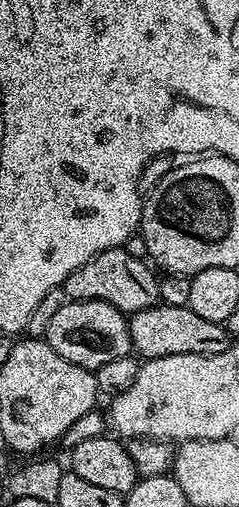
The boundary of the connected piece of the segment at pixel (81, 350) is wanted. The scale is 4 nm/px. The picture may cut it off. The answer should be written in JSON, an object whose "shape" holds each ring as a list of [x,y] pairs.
{"shape":[[[85,300],[84,302],[64,301],[53,320],[49,320],[45,340],[69,364],[77,364],[92,372],[101,368],[101,364],[109,364],[109,360],[121,360],[132,353],[131,323],[128,315],[122,314],[113,304],[101,300]]]}

